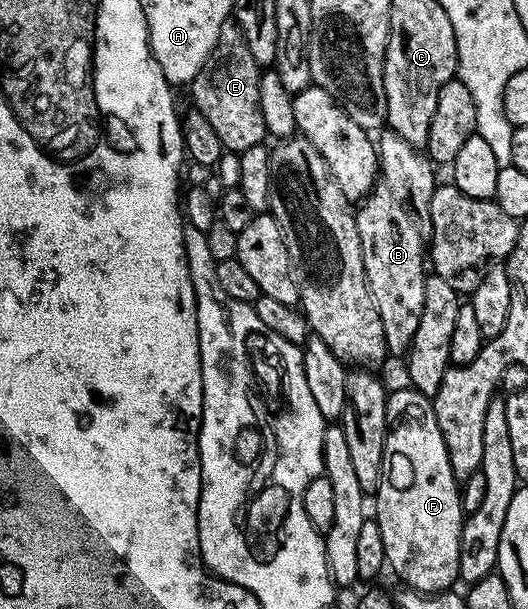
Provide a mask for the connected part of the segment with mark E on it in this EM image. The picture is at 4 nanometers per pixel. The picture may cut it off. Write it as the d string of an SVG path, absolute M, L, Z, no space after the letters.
M228 17L218 32L216 46L210 52L206 64L190 83L195 109L206 116L210 128L214 128L218 140L225 151L239 152L254 148L265 141L266 131L262 120L260 103L260 75L262 68L254 60L250 48L246 45L246 36L235 18Z

